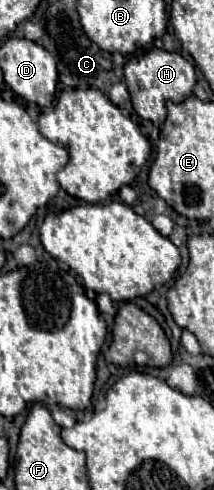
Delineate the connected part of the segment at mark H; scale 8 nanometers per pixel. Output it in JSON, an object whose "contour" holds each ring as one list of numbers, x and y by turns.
{"contour":[[152,48,144,56,134,58,124,66,124,82,128,86,134,110,142,118,152,120,154,124,162,124,164,118,166,118,164,104,168,100,182,102,192,94,192,88,196,84,196,70,188,60,184,60,176,52,166,52,166,50,160,50,160,48]]}

